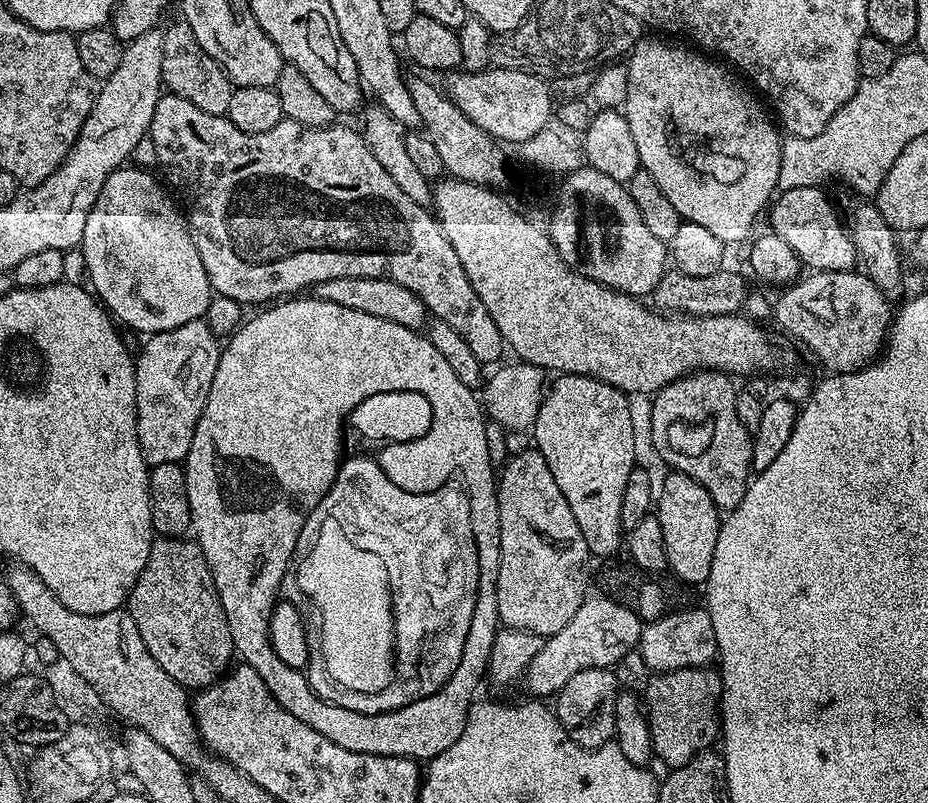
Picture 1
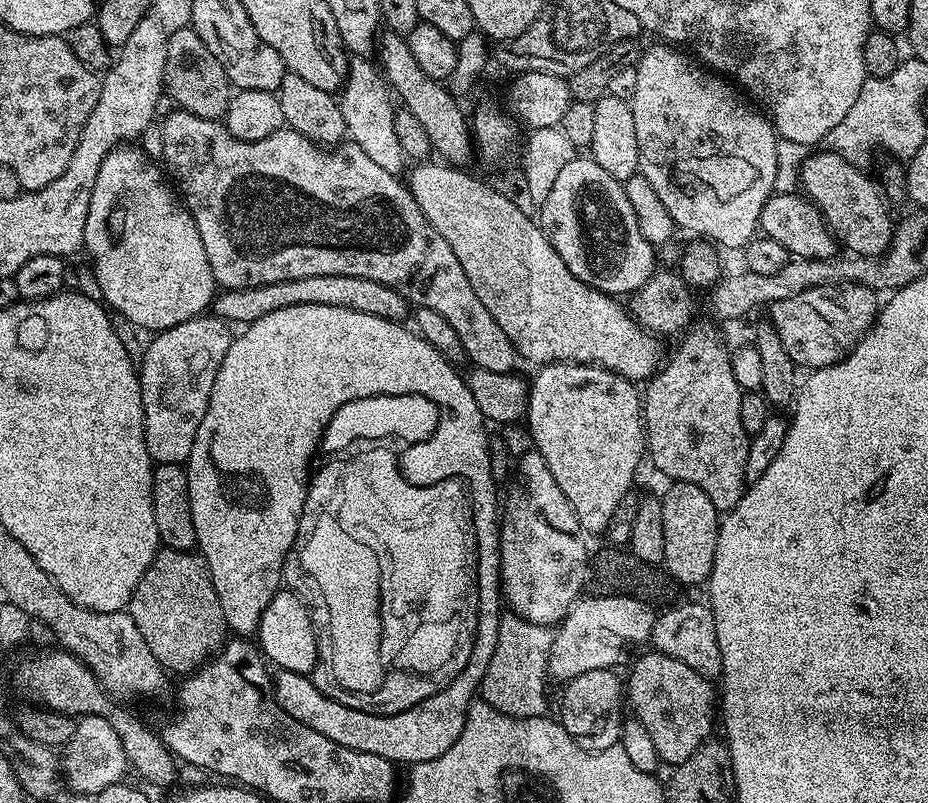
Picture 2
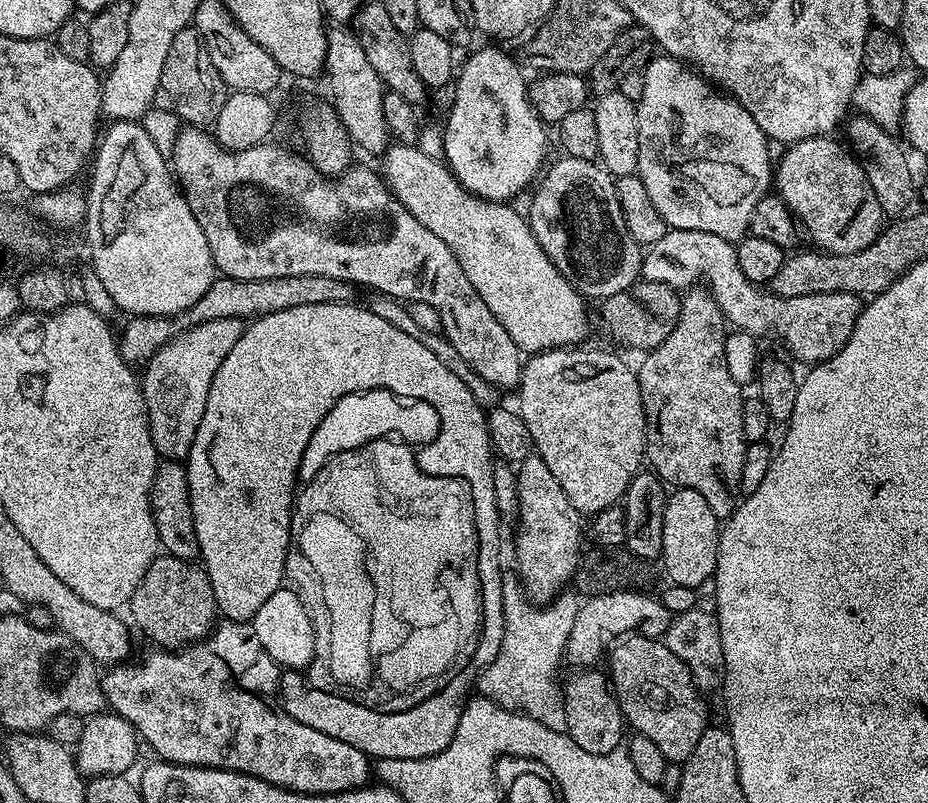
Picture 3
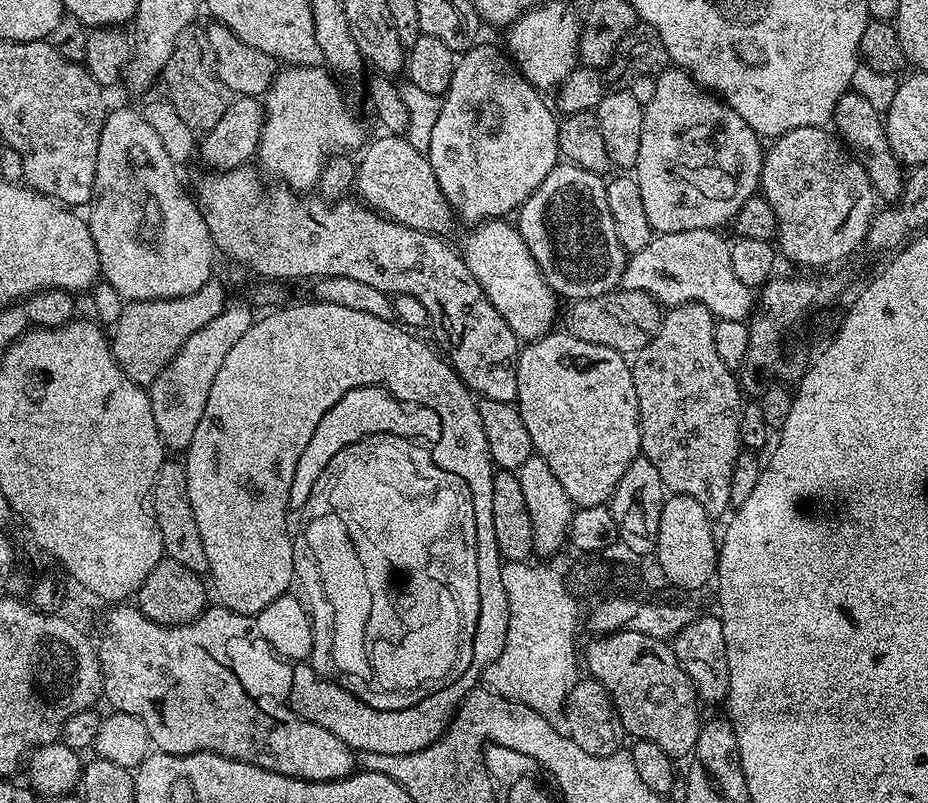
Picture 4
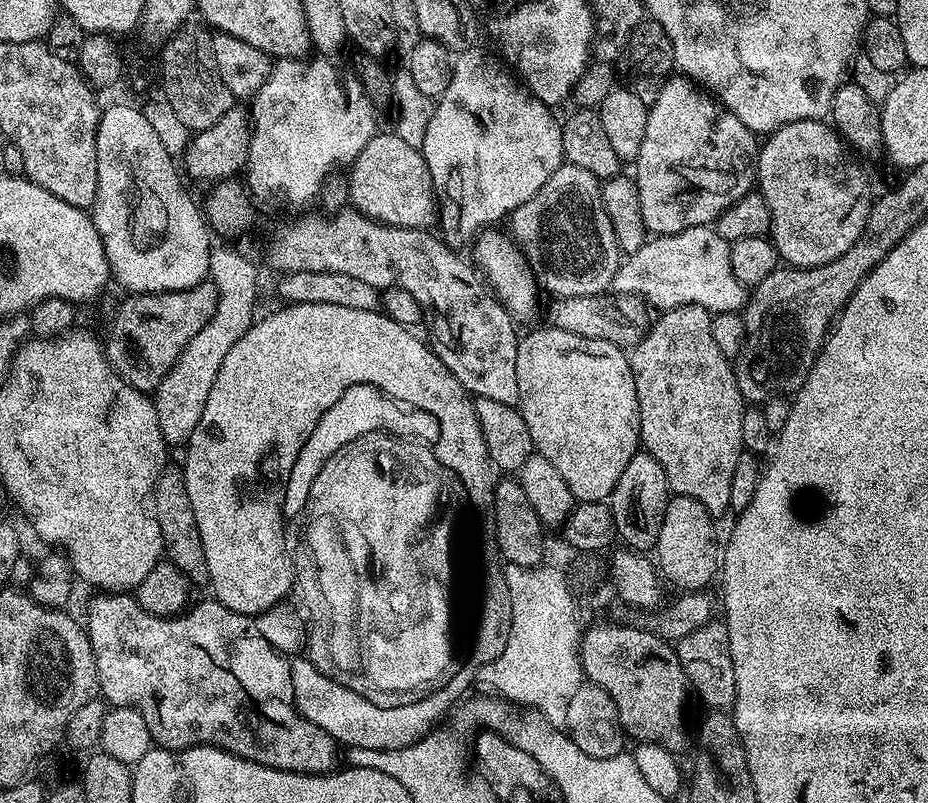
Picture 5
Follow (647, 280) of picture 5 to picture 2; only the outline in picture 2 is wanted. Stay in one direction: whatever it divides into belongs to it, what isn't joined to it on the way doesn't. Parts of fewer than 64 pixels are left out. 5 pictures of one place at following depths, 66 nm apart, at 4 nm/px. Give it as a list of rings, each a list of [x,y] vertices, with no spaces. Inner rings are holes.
[[[827,284],[826,286],[814,286],[810,290],[802,290],[800,294],[794,294],[794,298],[786,298],[782,302],[774,302],[770,306],[770,321],[773,327],[776,328],[778,332],[778,338],[781,339],[782,346],[784,347],[785,353],[789,355],[790,359],[793,360],[796,366],[799,366],[804,370],[815,370],[817,368],[825,368],[831,364],[838,363],[839,360],[844,359],[852,348],[859,343],[860,339],[868,333],[869,328],[876,323],[876,313],[878,311],[878,300],[876,304],[877,293],[871,288],[867,288],[865,284]]]

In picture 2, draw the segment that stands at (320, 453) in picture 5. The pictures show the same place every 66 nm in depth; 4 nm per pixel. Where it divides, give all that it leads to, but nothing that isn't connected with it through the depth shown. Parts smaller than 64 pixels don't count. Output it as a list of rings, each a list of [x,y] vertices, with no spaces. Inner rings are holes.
[[[414,394],[367,396],[366,398],[358,398],[354,402],[346,402],[346,406],[342,406],[332,415],[330,422],[324,427],[322,448],[323,451],[332,452],[328,454],[344,454],[349,451],[347,448],[350,447],[351,444],[356,444],[359,440],[368,440],[364,442],[388,442],[384,440],[390,439],[391,436],[396,440],[404,440],[403,443],[405,445],[423,444],[431,437],[428,436],[431,432],[433,435],[434,412],[425,396],[415,396]]]

